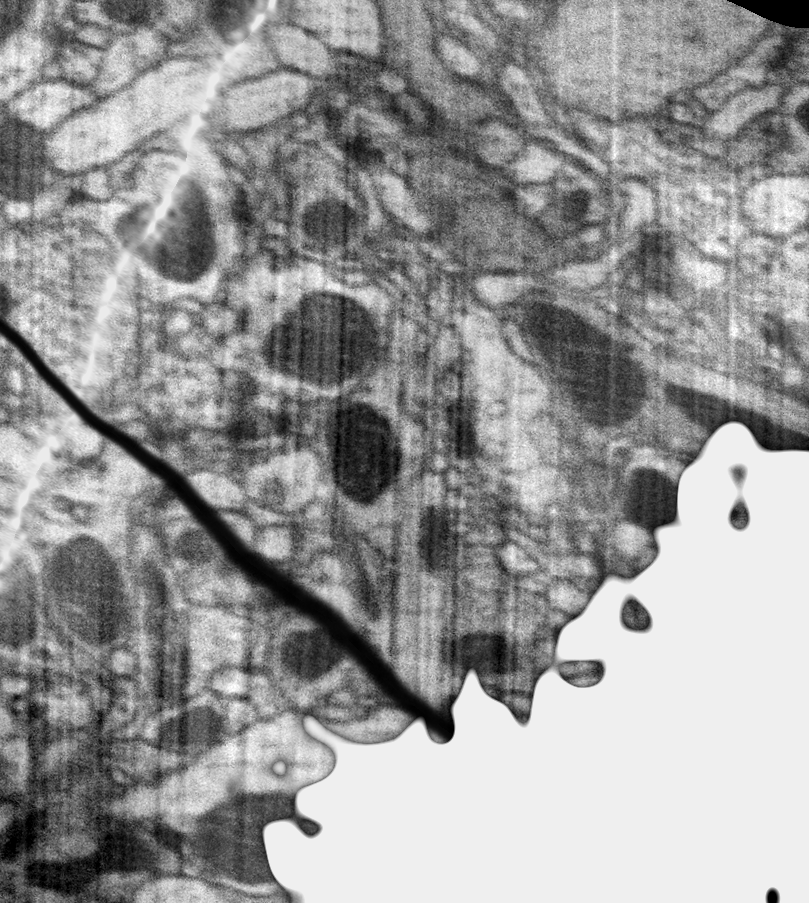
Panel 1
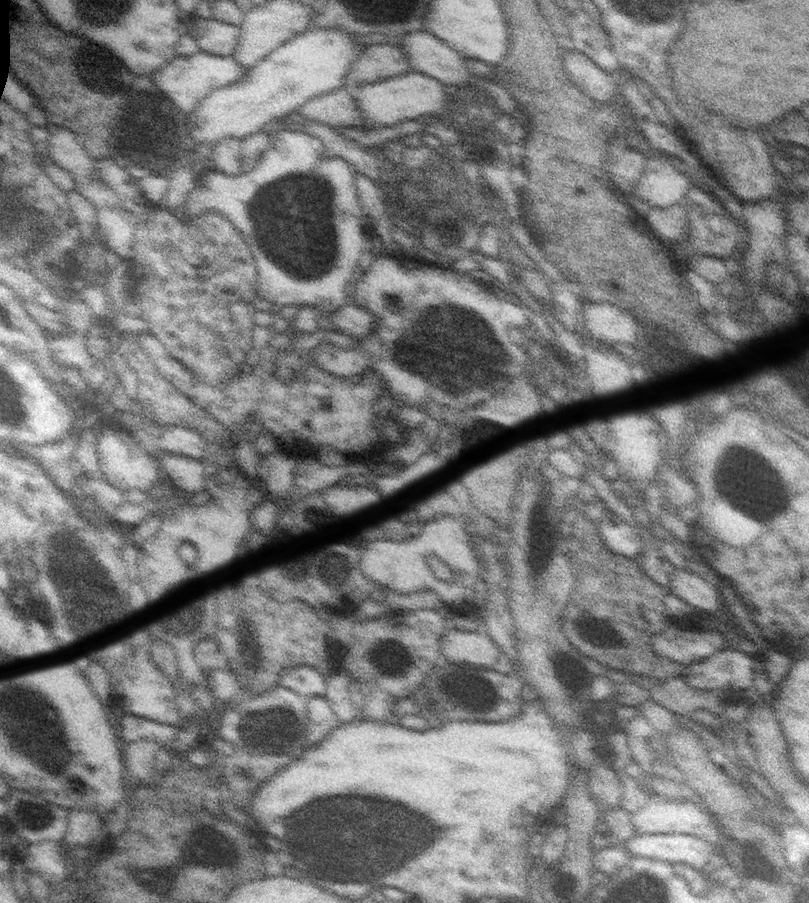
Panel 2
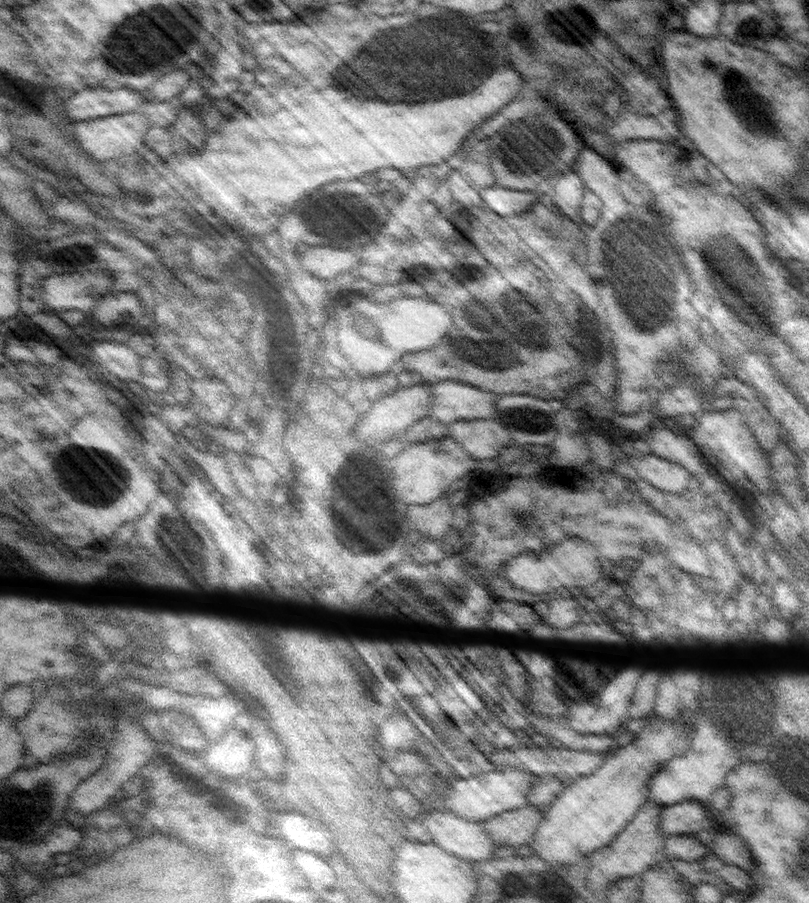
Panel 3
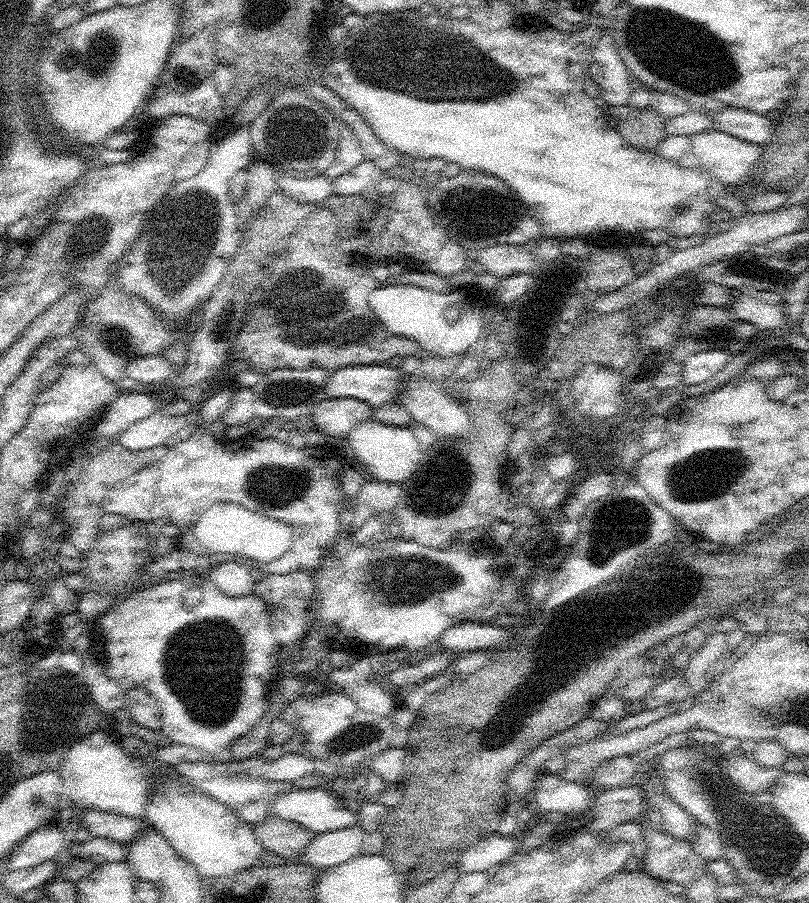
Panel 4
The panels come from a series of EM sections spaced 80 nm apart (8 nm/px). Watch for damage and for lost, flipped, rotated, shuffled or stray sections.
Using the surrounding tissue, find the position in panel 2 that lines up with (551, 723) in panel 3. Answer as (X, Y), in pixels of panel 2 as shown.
(342, 152)

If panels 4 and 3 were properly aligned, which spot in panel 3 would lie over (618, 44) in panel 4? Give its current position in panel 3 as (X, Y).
(219, 35)

